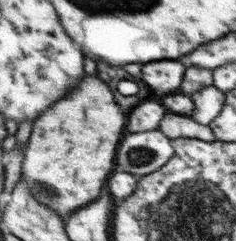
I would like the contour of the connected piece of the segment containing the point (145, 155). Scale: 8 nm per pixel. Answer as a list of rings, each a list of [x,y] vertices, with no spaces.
[[[162,131],[128,133],[116,153],[116,169],[139,178],[160,169],[174,155],[169,137]]]

